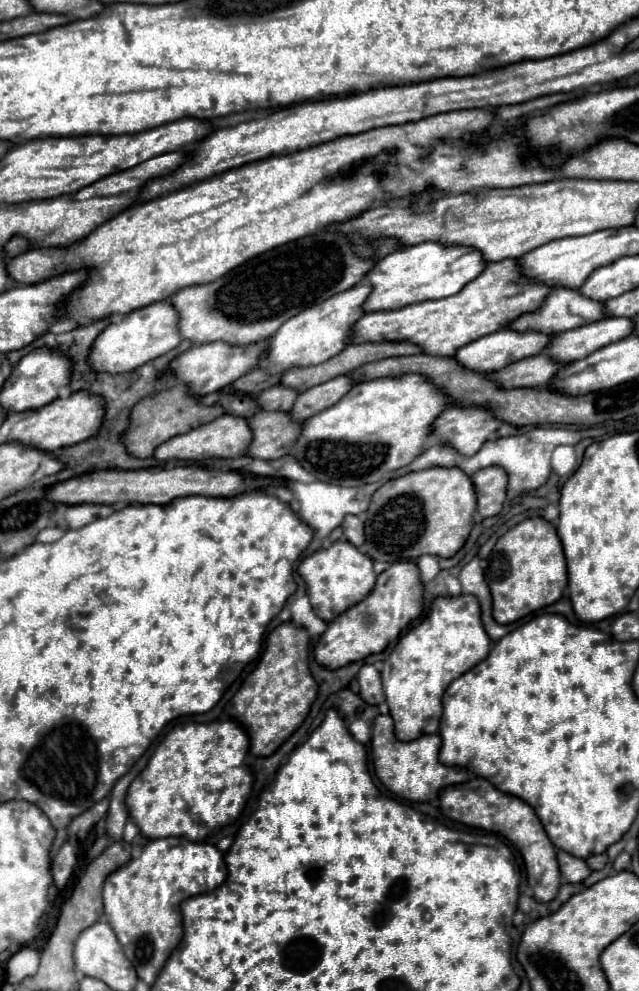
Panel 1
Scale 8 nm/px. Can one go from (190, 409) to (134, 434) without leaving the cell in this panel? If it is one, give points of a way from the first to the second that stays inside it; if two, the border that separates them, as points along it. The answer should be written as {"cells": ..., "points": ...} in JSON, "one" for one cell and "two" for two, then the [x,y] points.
{"cells":"one","points":[[163,424]]}

